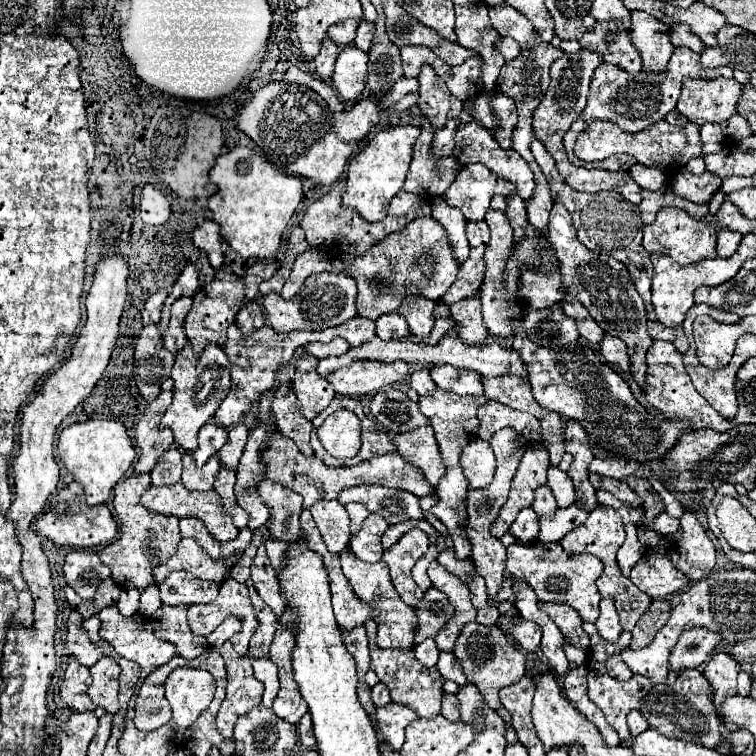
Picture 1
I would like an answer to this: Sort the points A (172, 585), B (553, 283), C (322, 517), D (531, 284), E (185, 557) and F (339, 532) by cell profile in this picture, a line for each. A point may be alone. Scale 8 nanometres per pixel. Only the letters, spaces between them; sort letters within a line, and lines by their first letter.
A
B D
C F
E

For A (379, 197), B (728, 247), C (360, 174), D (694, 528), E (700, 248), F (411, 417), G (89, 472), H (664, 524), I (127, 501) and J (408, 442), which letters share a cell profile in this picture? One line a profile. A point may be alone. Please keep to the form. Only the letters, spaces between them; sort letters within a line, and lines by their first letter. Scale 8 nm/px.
A C
B
D
E
F
G
H
I
J

